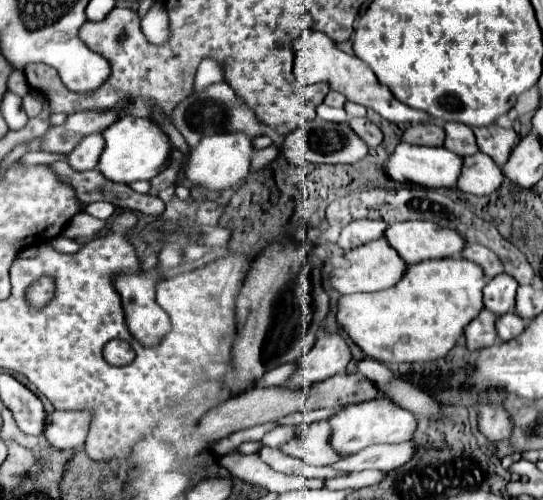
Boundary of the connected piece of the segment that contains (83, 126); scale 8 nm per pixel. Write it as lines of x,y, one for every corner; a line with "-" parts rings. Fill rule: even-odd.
80,111
68,117
62,127
52,127
42,143
44,151
68,155
82,137
92,133
102,133
120,117
120,111

